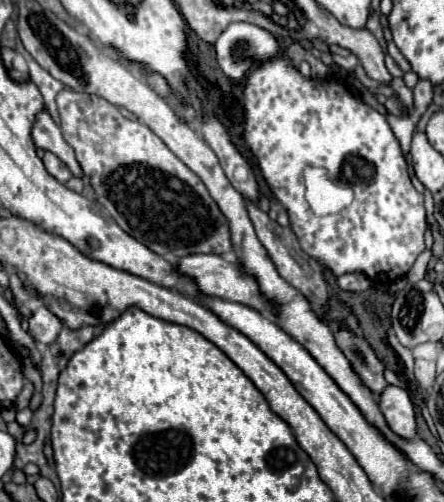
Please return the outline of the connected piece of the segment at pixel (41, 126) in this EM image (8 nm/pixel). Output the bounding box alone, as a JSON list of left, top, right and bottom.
[31,108,83,178]

